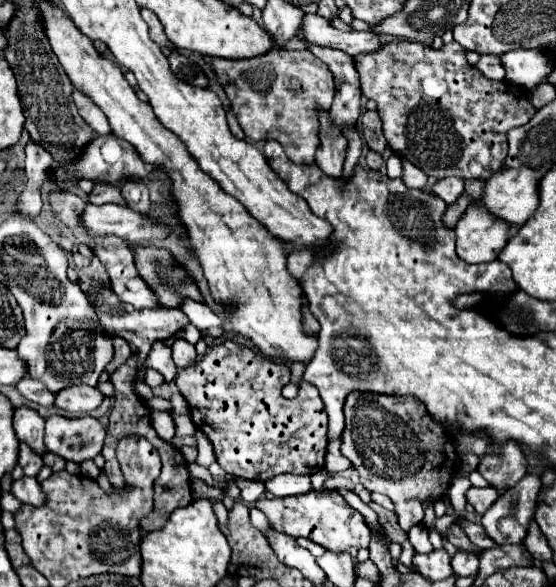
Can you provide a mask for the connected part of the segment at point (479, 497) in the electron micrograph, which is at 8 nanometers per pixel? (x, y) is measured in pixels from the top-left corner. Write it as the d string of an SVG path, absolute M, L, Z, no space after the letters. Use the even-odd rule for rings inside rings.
M470 487L468 493L466 493L466 501L476 509L476 513L484 515L492 505L494 501L498 499L498 491L494 487L486 487L486 489L476 489L476 487Z

